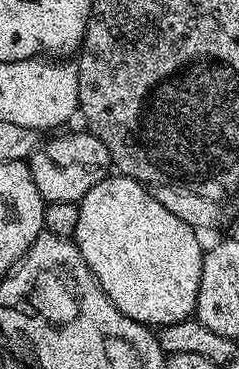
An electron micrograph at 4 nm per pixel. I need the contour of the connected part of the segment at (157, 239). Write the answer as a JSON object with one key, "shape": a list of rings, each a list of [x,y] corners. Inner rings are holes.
{"shape":[[[111,174],[104,182],[88,190],[78,209],[80,218],[72,239],[78,245],[80,254],[84,254],[84,262],[88,262],[104,294],[108,294],[120,314],[147,326],[175,324],[195,315],[204,244],[198,241],[199,233],[195,229],[180,222],[180,218],[175,218],[170,211],[164,210],[164,206],[160,206],[160,202],[156,202],[153,191],[147,185],[121,174]]]}

